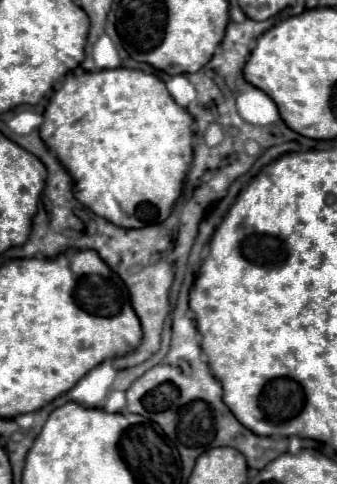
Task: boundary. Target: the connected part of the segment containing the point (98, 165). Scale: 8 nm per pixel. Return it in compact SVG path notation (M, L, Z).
M119 67L81 75L71 73L67 77L77 79L67 79L49 101L39 133L45 145L57 153L59 161L71 173L75 181L75 197L95 215L119 227L139 229L145 225L163 223L171 213L173 203L181 195L181 181L193 159L189 129L193 117L187 113L187 109L173 101L159 77L143 71Z

